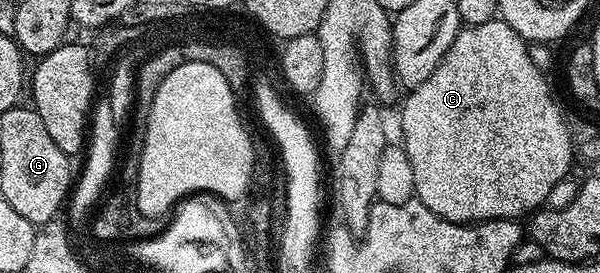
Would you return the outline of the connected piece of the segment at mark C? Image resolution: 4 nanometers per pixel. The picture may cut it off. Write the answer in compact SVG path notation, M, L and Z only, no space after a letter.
M498 17L487 21L487 25L465 27L457 32L451 49L439 61L435 73L423 81L423 85L412 88L401 107L401 139L407 157L411 160L411 170L415 173L415 198L431 213L443 217L452 223L482 223L488 219L515 219L524 220L532 216L533 212L544 208L550 202L549 194L561 183L561 178L569 171L569 166L575 163L573 142L569 136L567 117L561 112L553 91L549 88L546 72L535 69L535 61L531 61L529 43L511 29L504 19Z

